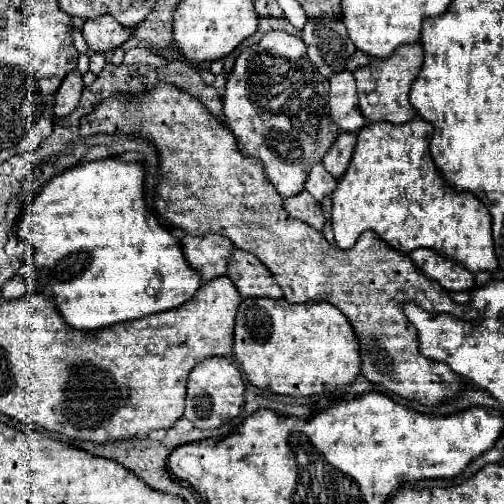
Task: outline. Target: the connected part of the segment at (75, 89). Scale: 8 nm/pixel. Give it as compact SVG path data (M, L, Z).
M71 71L63 79L63 83L61 83L61 87L59 87L57 95L55 95L55 117L69 115L77 107L81 91L83 91L81 73L79 71Z

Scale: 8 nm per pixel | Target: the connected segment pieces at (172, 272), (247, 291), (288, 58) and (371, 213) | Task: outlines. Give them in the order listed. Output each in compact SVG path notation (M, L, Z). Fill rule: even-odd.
M115 157L81 163L81 165L75 165L75 167L63 171L61 175L55 175L53 179L49 179L43 185L37 199L33 201L33 205L23 215L23 221L19 225L19 239L27 241L35 249L33 263L35 263L37 271L41 273L45 287L53 291L53 299L55 299L55 305L57 305L61 317L75 329L103 329L107 325L115 325L121 321L133 321L133 319L145 317L145 315L171 311L171 309L183 305L185 301L189 301L201 285L201 275L197 275L195 269L187 267L187 259L181 251L181 243L179 243L177 235L173 235L165 225L161 225L159 219L147 209L145 193L143 193L143 181L145 181L145 167L141 163L125 163L125 161L115 159Z
M235 249L233 261L229 263L227 277L233 281L243 299L249 297L271 297L281 299L283 291L269 273L269 269L255 259L249 251Z
M269 31L259 45L245 49L229 73L223 95L223 115L229 123L229 129L235 135L241 153L259 157L263 161L269 181L283 197L293 197L305 191L305 175L309 175L313 165L321 163L339 135L339 127L329 115L327 91L329 81L321 77L309 61L305 43L299 37L283 31Z
M415 117L409 123L369 123L357 133L357 147L353 159L349 163L347 173L339 179L337 189L333 193L333 233L335 243L341 249L351 249L361 233L373 231L381 241L385 241L391 249L401 253L411 253L413 249L431 249L459 265L467 271L497 271L497 257L491 235L491 215L487 207L473 197L471 193L453 191L441 175L437 175L437 167L429 155L429 139L433 135L433 125L425 119Z

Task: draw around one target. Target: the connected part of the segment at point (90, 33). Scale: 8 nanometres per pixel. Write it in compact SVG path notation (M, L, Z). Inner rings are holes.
M101 15L97 19L89 19L83 23L83 37L91 51L95 53L109 53L121 47L133 33L133 27L121 27L113 17Z

